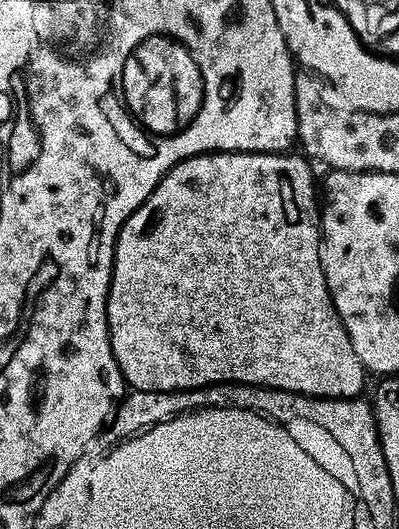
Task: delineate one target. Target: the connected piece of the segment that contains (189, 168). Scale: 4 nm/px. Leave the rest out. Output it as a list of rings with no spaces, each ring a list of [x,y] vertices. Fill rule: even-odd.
[[[222,152],[196,156],[192,160],[183,160],[177,168],[173,168],[165,176],[150,199],[124,223],[124,228],[121,230],[116,243],[116,265],[112,271],[112,289],[108,295],[108,329],[112,335],[112,353],[116,355],[118,366],[124,375],[125,385],[129,389],[137,392],[194,392],[213,386],[247,386],[250,388],[266,388],[274,392],[290,392],[293,396],[313,396],[315,400],[354,400],[363,393],[360,391],[364,388],[366,366],[362,362],[358,362],[346,326],[336,309],[337,301],[332,299],[332,292],[328,288],[328,279],[320,261],[322,204],[318,199],[318,184],[316,188],[316,180],[312,177],[311,166],[313,167],[313,165],[307,159],[304,160],[299,160],[296,154],[253,154],[251,152]]]

